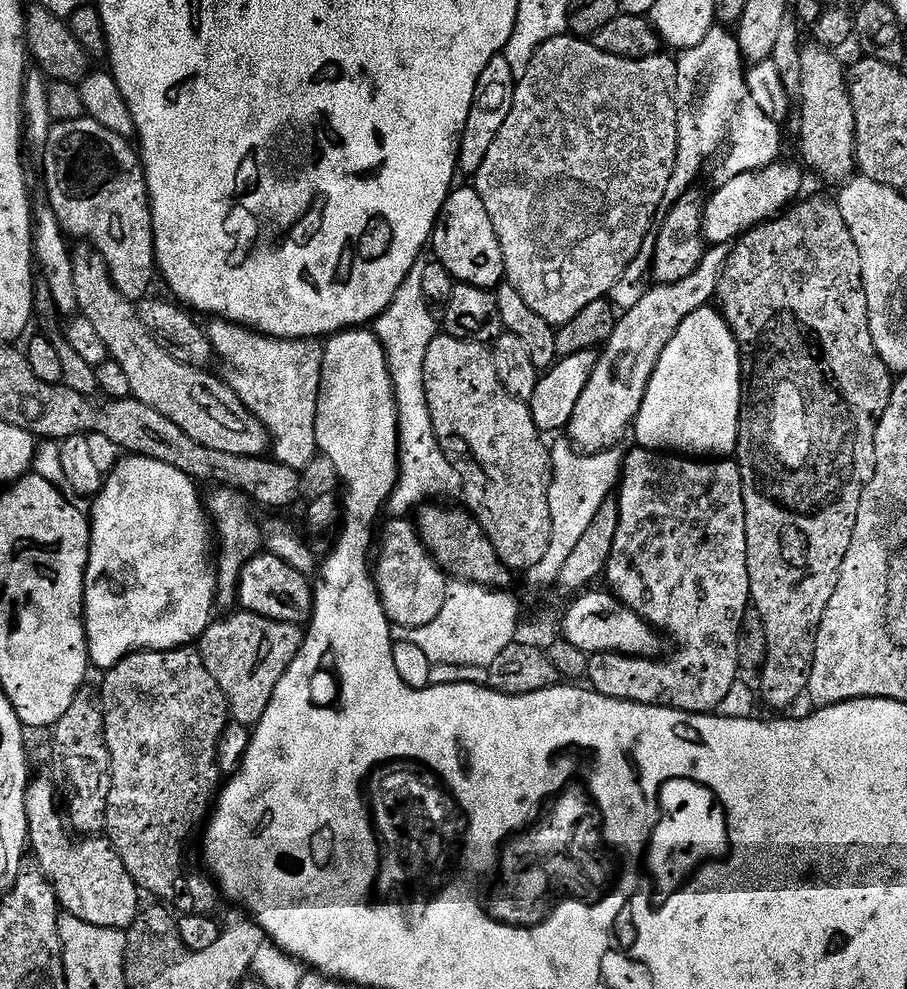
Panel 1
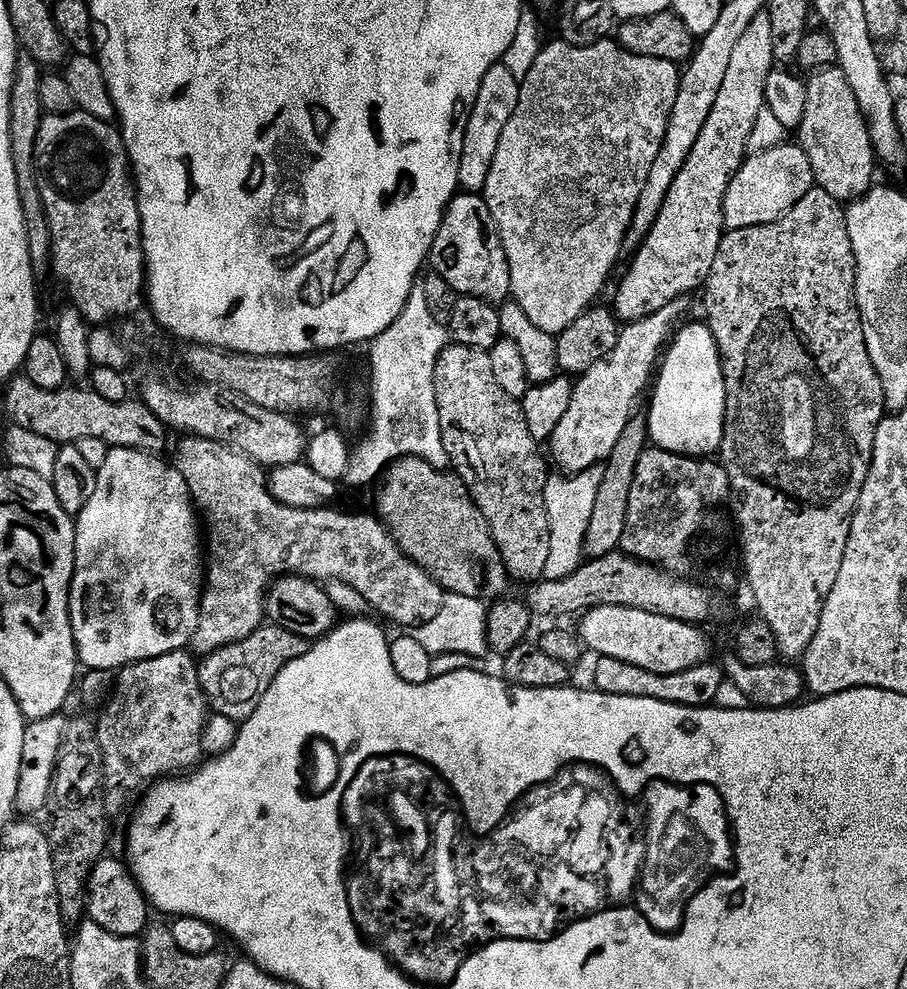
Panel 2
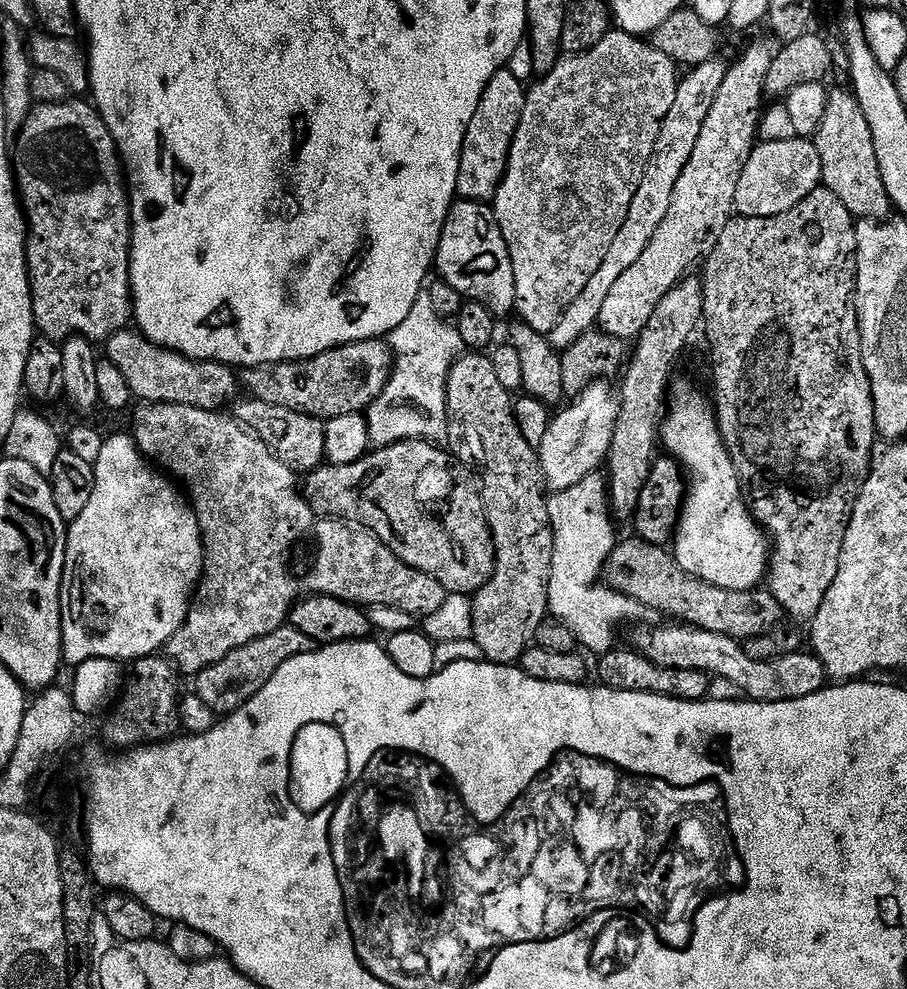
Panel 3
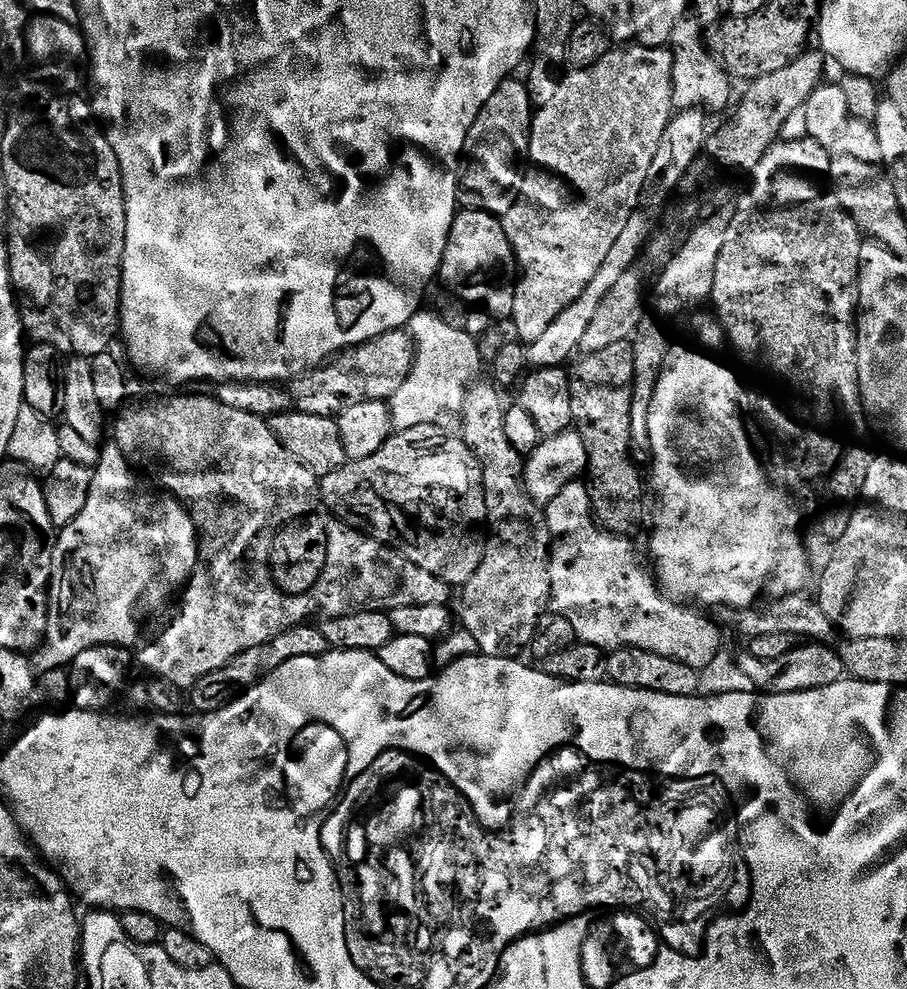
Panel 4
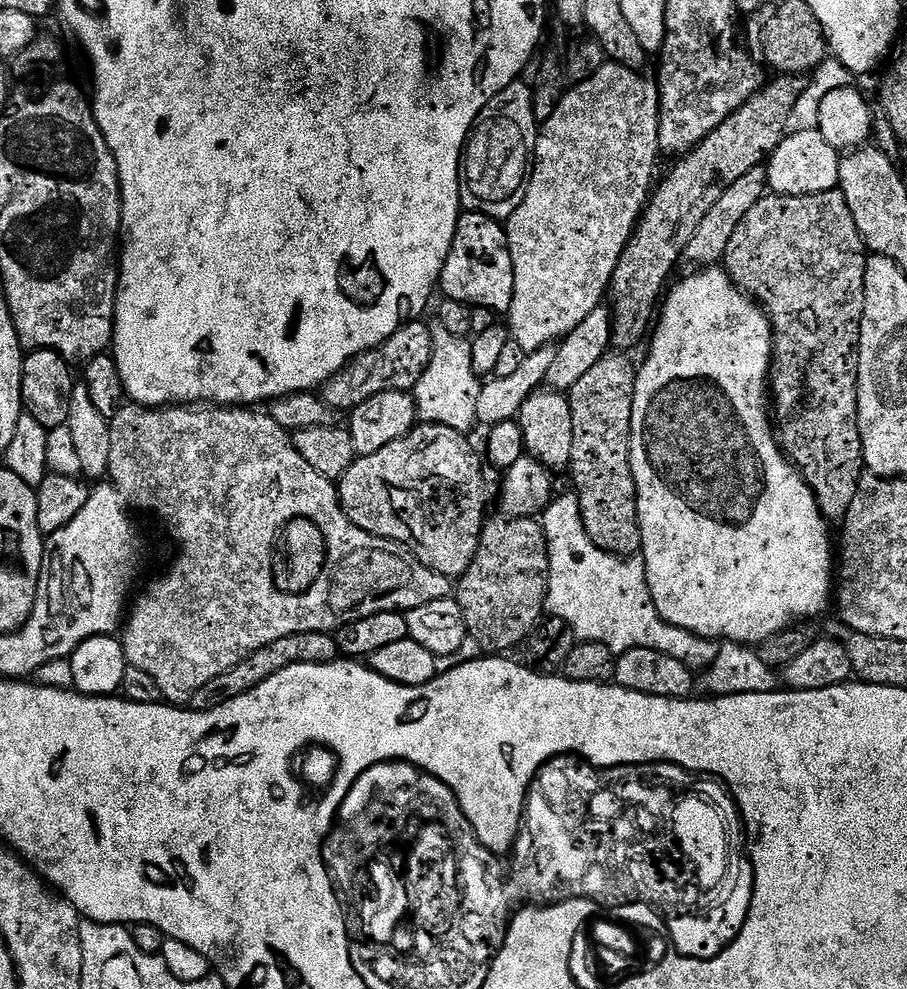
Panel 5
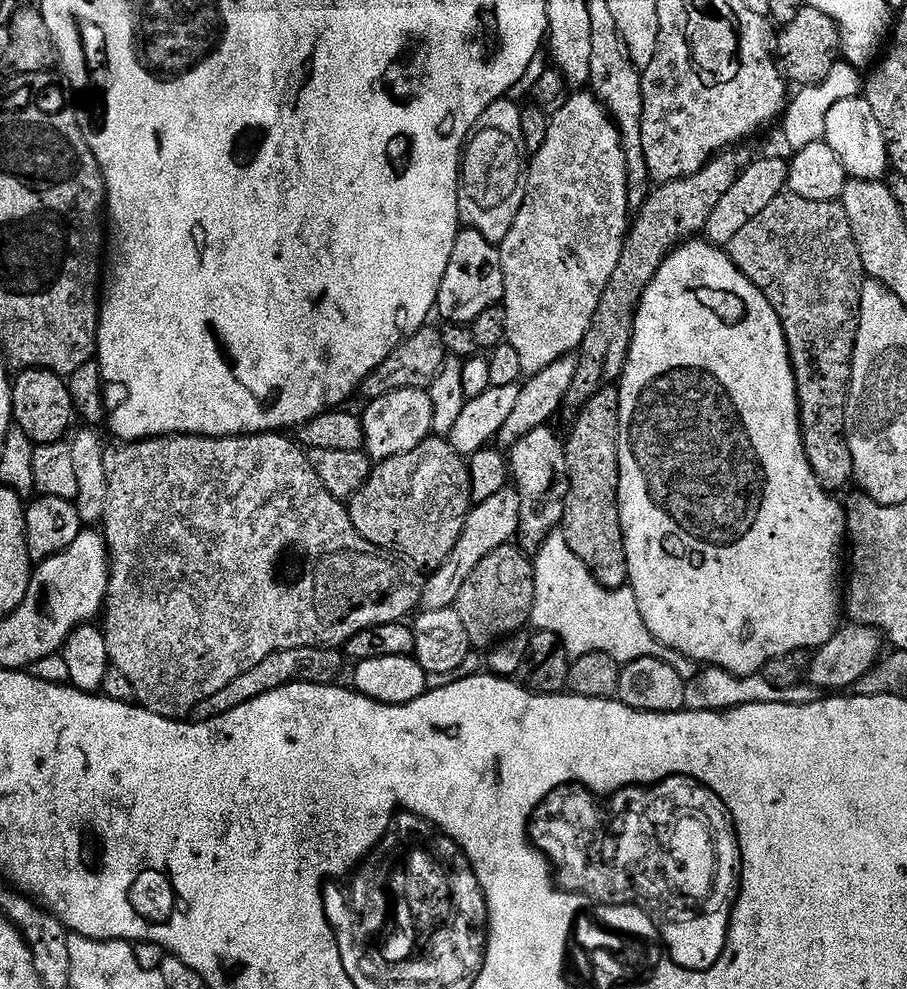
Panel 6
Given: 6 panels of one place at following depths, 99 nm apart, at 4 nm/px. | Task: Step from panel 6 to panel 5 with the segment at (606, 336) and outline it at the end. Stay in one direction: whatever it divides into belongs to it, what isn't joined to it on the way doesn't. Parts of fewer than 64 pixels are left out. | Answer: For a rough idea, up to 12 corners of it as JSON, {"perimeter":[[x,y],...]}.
{"perimeter":[[780,74],[655,187],[612,275],[612,348],[649,335],[702,218],[789,131]]}

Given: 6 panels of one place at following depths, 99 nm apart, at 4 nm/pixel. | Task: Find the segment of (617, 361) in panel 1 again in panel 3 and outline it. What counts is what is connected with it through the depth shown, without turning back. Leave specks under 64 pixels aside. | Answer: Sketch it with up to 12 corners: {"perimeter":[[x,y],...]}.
{"perimeter":[[592,384],[552,416],[538,449],[549,493],[607,461],[617,389]]}

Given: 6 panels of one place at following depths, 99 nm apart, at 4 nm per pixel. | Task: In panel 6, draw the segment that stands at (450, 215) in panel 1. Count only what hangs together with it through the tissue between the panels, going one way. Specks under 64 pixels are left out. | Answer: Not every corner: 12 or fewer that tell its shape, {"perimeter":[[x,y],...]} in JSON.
{"perimeter":[[461,230],[436,299],[471,325],[503,301],[501,249]]}

